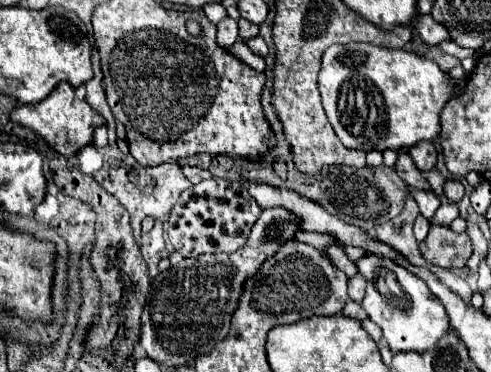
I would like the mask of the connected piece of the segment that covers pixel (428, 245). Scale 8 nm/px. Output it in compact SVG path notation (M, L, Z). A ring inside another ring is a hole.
M431 224L431 230L423 242L419 242L423 258L441 268L463 268L471 256L469 236L453 232L449 226Z

